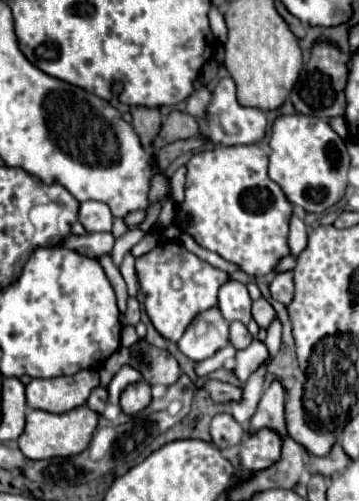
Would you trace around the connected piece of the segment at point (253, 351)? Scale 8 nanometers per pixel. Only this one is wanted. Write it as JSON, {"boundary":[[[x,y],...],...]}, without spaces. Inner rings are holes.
{"boundary":[[[255,338],[249,348],[237,352],[237,356],[235,356],[237,364],[235,364],[235,368],[233,368],[233,374],[235,374],[241,382],[245,382],[245,380],[259,368],[259,364],[265,362],[265,358],[267,358],[267,348],[265,348],[263,342],[259,342],[259,340]]]}

